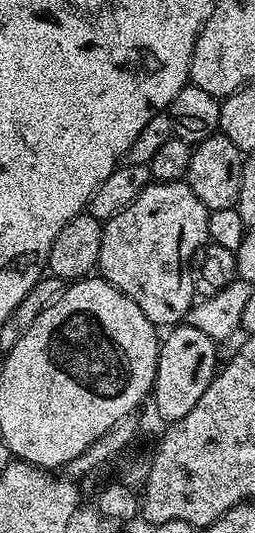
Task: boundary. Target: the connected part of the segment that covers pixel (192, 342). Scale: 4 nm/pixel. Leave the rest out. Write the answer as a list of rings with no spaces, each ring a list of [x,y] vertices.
[[[179,324],[169,331],[170,334],[161,339],[158,348],[158,363],[156,364],[156,376],[154,377],[154,388],[152,391],[152,403],[154,410],[163,418],[163,423],[182,422],[192,408],[196,408],[200,396],[208,392],[208,384],[212,384],[215,374],[220,369],[220,358],[218,362],[219,343],[212,340],[212,336],[200,332],[200,328],[192,328],[188,324]]]

